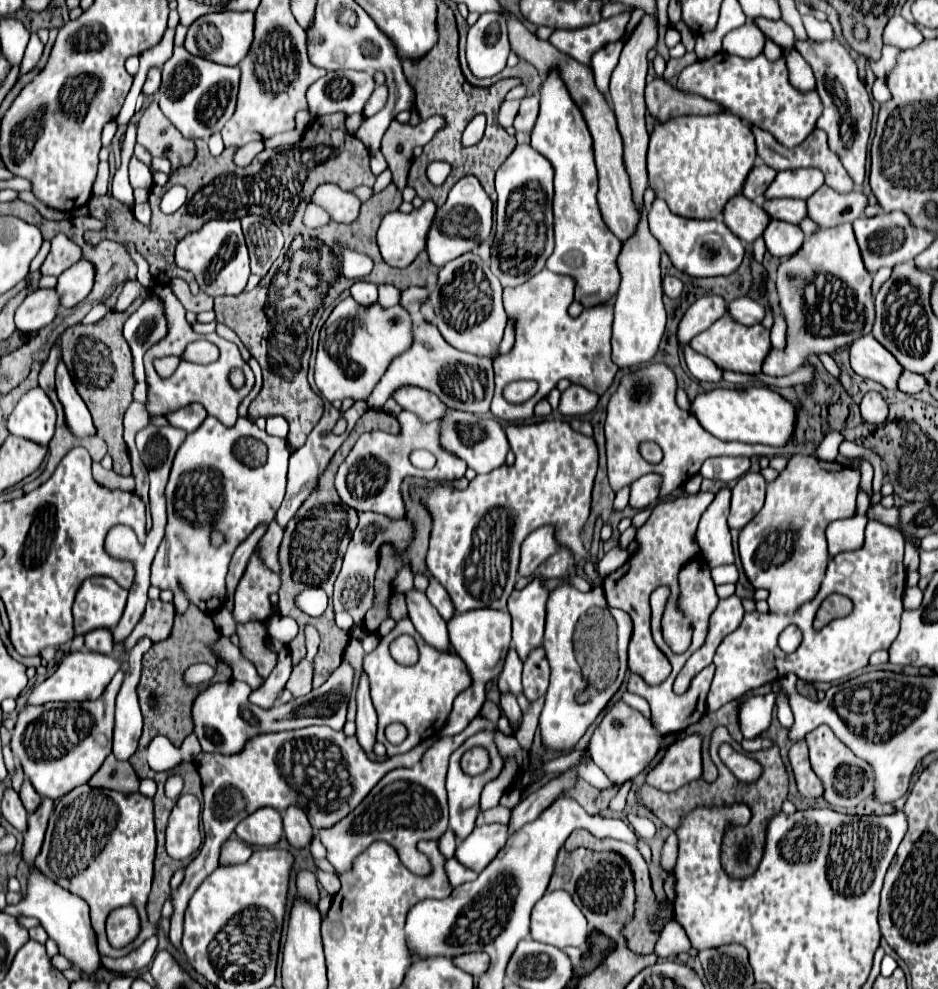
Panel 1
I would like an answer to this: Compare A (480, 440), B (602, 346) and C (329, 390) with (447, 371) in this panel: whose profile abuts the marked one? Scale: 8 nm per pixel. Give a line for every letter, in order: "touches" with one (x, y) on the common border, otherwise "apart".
A: touches (467, 411)
B: touches (492, 394)
C: touches (391, 364)

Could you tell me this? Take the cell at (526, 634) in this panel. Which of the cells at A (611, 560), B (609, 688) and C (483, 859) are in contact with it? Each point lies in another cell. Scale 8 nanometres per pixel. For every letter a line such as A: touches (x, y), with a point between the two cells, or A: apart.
A: apart
B: touches (545, 619)
C: apart

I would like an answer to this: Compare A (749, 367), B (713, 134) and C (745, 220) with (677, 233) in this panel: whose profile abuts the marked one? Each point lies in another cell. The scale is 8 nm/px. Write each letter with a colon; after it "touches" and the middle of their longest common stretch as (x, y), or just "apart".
A: apart
B: touches (680, 215)
C: touches (733, 232)

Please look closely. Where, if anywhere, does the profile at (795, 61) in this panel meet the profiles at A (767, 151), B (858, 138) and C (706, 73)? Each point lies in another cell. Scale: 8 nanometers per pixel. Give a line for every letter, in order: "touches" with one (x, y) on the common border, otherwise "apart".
A: apart
B: touches (808, 63)
C: touches (790, 83)

